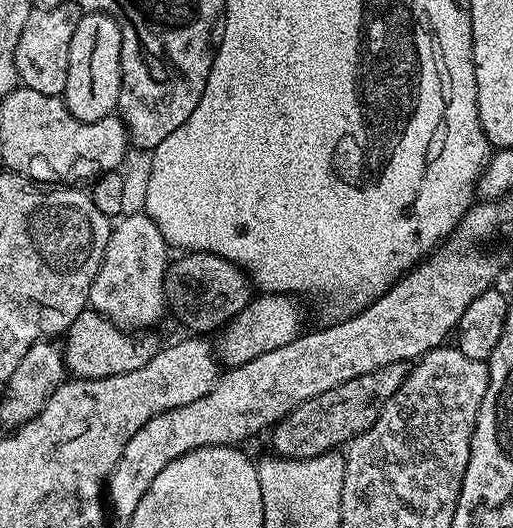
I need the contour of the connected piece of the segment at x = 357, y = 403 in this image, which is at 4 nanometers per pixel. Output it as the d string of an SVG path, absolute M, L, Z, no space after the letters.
M405 361L388 363L384 367L376 367L376 371L368 371L368 375L360 375L356 379L348 379L348 383L340 383L340 387L324 391L324 395L316 395L316 399L300 403L300 407L293 409L287 417L273 426L269 434L270 445L274 448L271 450L280 457L306 459L345 446L353 437L368 431L372 423L376 423L378 412L382 410L384 403L388 403L388 399L392 399L392 395L396 395L410 370L411 366Z

